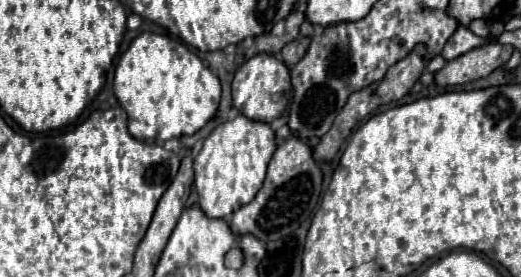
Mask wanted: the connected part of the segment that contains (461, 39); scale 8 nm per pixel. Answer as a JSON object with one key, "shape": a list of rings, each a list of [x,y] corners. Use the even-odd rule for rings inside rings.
{"shape":[[[458,25],[458,29],[456,29],[454,35],[452,35],[452,39],[448,39],[448,43],[444,45],[444,49],[442,49],[442,57],[444,57],[446,61],[456,59],[456,57],[468,53],[470,49],[480,47],[480,45],[484,45],[484,43],[488,43],[488,41],[490,41],[490,39],[482,39],[482,37],[474,35],[468,27]]]}

